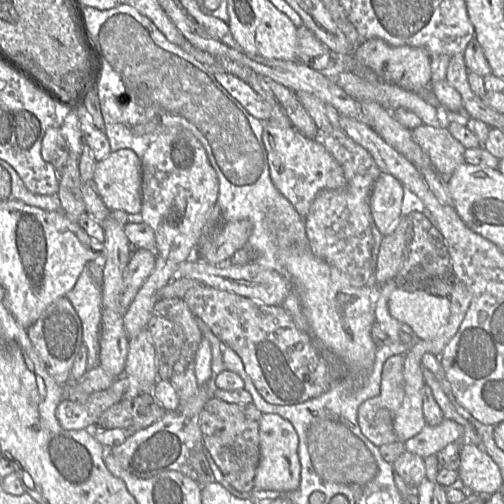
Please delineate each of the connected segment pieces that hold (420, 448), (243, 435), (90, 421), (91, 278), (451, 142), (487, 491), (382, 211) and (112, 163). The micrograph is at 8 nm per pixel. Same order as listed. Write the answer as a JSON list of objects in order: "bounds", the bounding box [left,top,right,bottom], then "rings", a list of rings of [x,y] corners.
[{"bounds":[404,418,463,458],"rings":[[[444,418],[439,425],[425,425],[422,431],[408,439],[404,445],[407,451],[425,458],[436,455],[446,445],[461,439],[461,437],[463,437],[463,427]]]},{"bounds":[199,399,262,492],"rings":[[[209,399],[200,412],[199,426],[203,446],[221,470],[225,480],[239,492],[251,492],[260,460],[259,429],[262,413],[253,403],[228,403]]]},{"bounds":[55,389,116,430],"rings":[[[105,389],[89,394],[87,401],[82,404],[63,398],[55,415],[61,427],[66,430],[86,430],[88,426],[95,425],[101,413],[115,403],[116,397]]]},{"bounds":[65,259,103,369],"rings":[[[103,259],[89,261],[74,287],[65,295],[81,321],[83,343],[87,348],[88,369],[99,364],[99,326],[102,302],[100,286],[103,281],[103,268]]]},{"bounds":[411,124,466,176],"rings":[[[421,124],[411,136],[428,155],[432,167],[442,176],[450,176],[464,161],[466,148],[445,127]]]},{"bounds":[458,443,503,495],"rings":[[[472,443],[461,446],[458,473],[472,494],[492,495],[501,491],[503,479],[498,465],[481,447]]]},{"bounds":[370,173,405,236],"rings":[[[381,173],[372,187],[370,210],[373,222],[383,236],[394,229],[403,215],[405,188],[402,183],[388,173]]]},{"bounds":[91,149,142,213],"rings":[[[121,149],[97,161],[91,183],[110,211],[140,213],[142,167],[134,151]]]}]

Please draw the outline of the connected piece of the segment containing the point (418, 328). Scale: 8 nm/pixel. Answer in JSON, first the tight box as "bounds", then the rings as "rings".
{"bounds":[388,287,450,340],"rings":[[[396,287],[388,299],[388,309],[400,323],[408,324],[421,340],[430,340],[448,322],[450,298]]]}

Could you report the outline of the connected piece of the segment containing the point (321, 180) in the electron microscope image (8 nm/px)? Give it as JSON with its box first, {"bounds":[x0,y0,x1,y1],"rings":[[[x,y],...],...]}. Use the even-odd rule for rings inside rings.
{"bounds":[262,124,346,218],"rings":[[[264,124],[262,140],[267,152],[270,177],[277,190],[306,218],[317,193],[323,189],[339,189],[346,185],[341,165],[320,139],[309,139],[294,127],[282,128]]]}

